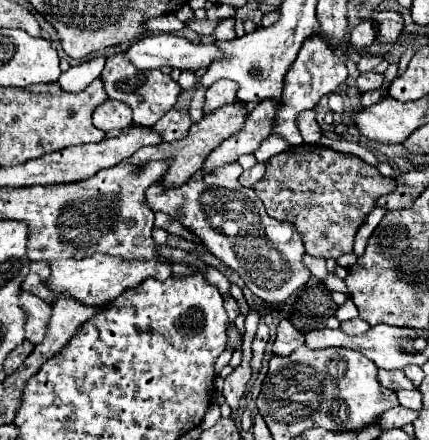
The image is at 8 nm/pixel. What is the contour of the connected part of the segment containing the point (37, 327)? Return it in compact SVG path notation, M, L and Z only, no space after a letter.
M25 291L23 293L23 307L27 309L27 325L25 325L27 339L33 345L37 345L39 341L45 339L45 331L51 321L51 305L47 305L43 299Z

